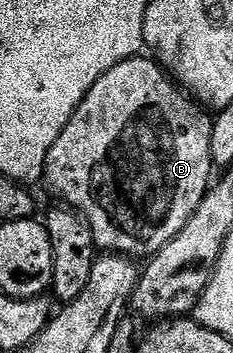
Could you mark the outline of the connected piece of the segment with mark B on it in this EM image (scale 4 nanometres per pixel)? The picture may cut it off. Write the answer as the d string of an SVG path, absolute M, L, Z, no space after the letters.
M143 58L121 61L96 81L53 149L49 149L45 168L45 180L59 198L56 200L79 212L91 224L96 248L124 257L150 257L173 241L185 229L213 183L212 116L207 116L194 98L184 94L154 58Z

